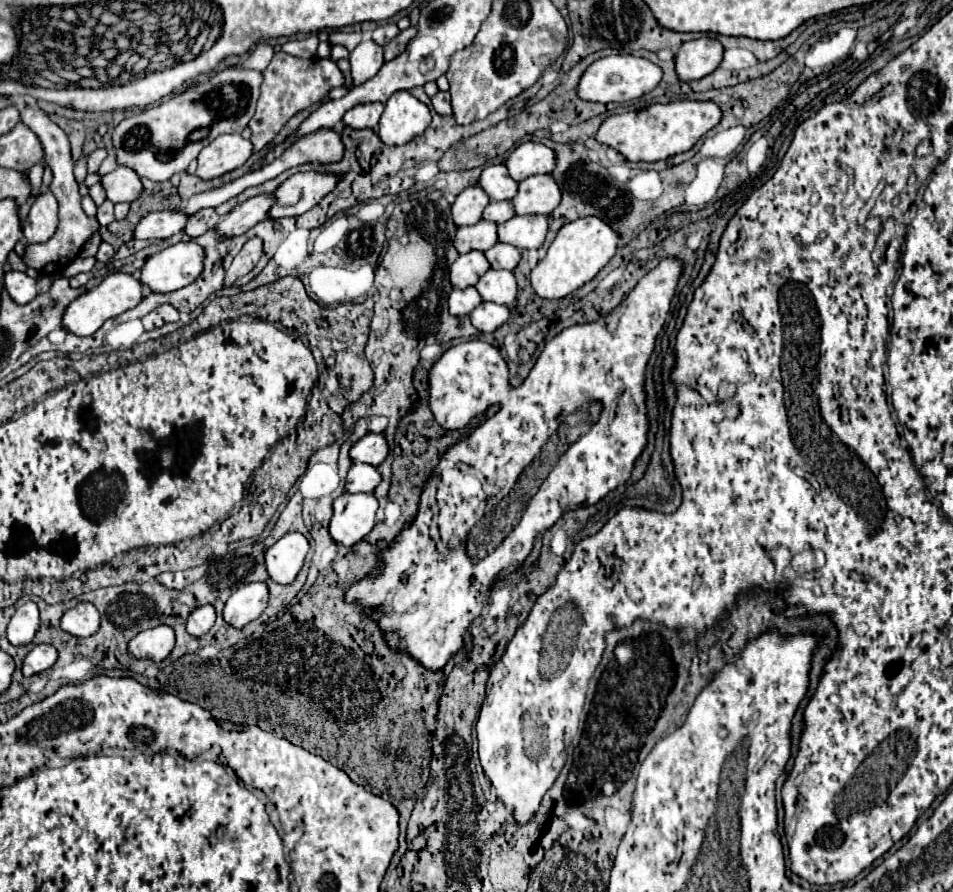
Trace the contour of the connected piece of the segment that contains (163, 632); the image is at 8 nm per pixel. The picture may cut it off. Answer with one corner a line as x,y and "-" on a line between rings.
158,625
146,631
140,631
134,639
128,641
128,651
136,659
162,661
170,655
174,647
174,631
168,625

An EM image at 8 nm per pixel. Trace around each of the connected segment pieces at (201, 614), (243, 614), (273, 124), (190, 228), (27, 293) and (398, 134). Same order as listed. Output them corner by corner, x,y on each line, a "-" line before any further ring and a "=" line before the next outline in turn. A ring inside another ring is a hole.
202,605
202,607
196,607
188,621
186,621
186,631
192,635
192,637
200,637
204,635
206,631
210,631
210,627
214,625
214,619
216,619
216,613
214,613
214,607
212,605
=
248,583
234,591
224,605
224,621
232,627
244,627
260,617
268,605
268,587
264,583
=
306,35
296,41
288,41
282,45
282,51
274,55
270,65
264,71
264,81
260,87
260,99
256,107
256,115
250,119
250,129
252,129
252,145
254,151
264,149
278,133
280,129
288,123
290,117
294,117
298,111
308,109
314,103
320,103
328,97
328,91
334,87
344,85
344,73
338,69
338,65
332,59
320,59
312,57
316,55
316,45
318,45
318,35
-
286,51
286,53
284,53
-
292,53
292,55
288,55
-
302,57
312,57
312,59
302,59
=
200,209
196,215
192,215
184,227
184,233
190,237
198,237
206,233
208,229
214,229
218,223
218,213
214,209
=
20,271
6,273
4,287
6,287
8,295
18,305
26,305
26,303
30,303
38,295
38,291
36,291
36,279
30,279
26,273
20,273
=
408,91
394,93
380,117
378,137
386,145
404,145
420,135
432,121
428,105
418,101

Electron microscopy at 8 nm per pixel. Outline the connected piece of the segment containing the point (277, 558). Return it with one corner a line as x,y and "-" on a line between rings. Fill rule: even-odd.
286,533
272,547
266,549
264,561
272,581
286,585
298,575
308,553
308,541
302,533

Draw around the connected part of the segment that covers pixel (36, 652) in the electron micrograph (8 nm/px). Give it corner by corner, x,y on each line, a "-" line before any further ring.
34,645
22,663
24,677
32,677
36,673
50,669
54,665
56,657
58,657
58,651
52,645

